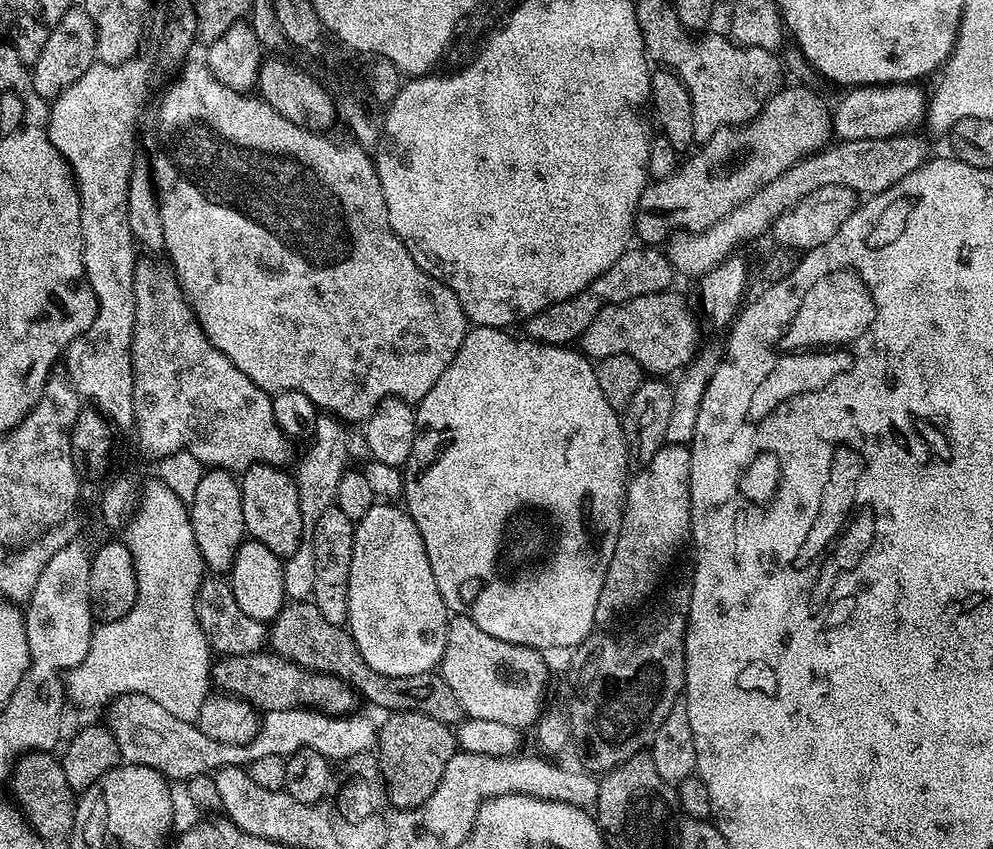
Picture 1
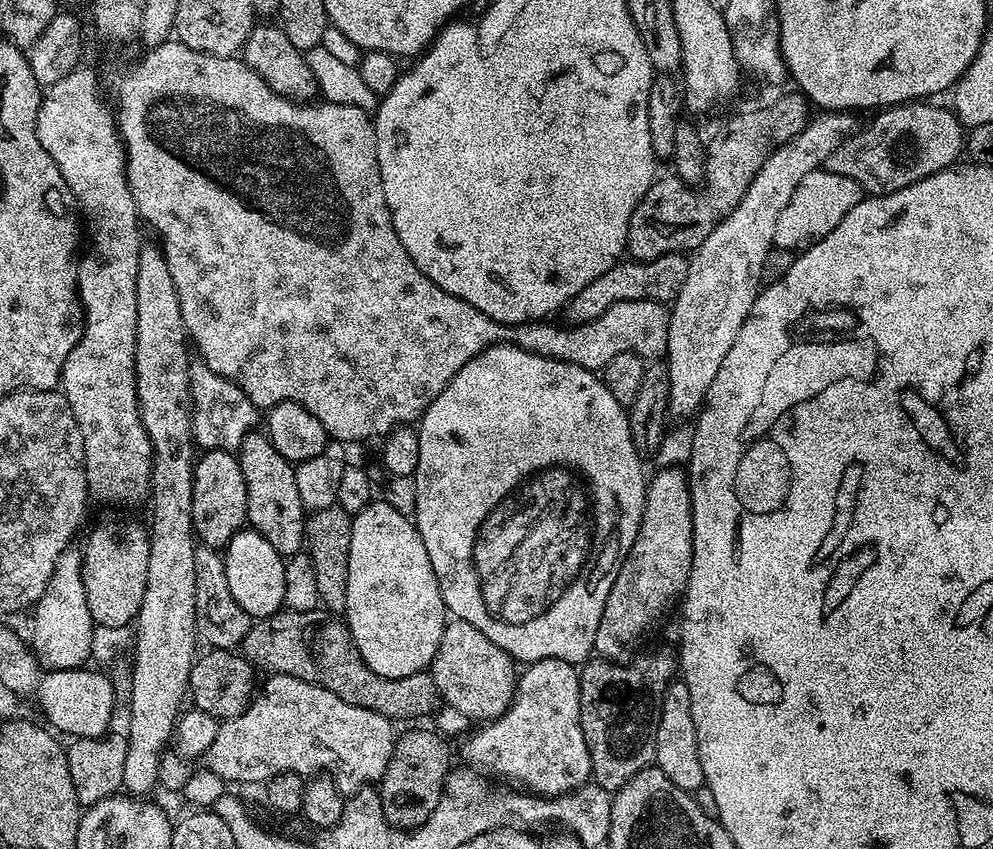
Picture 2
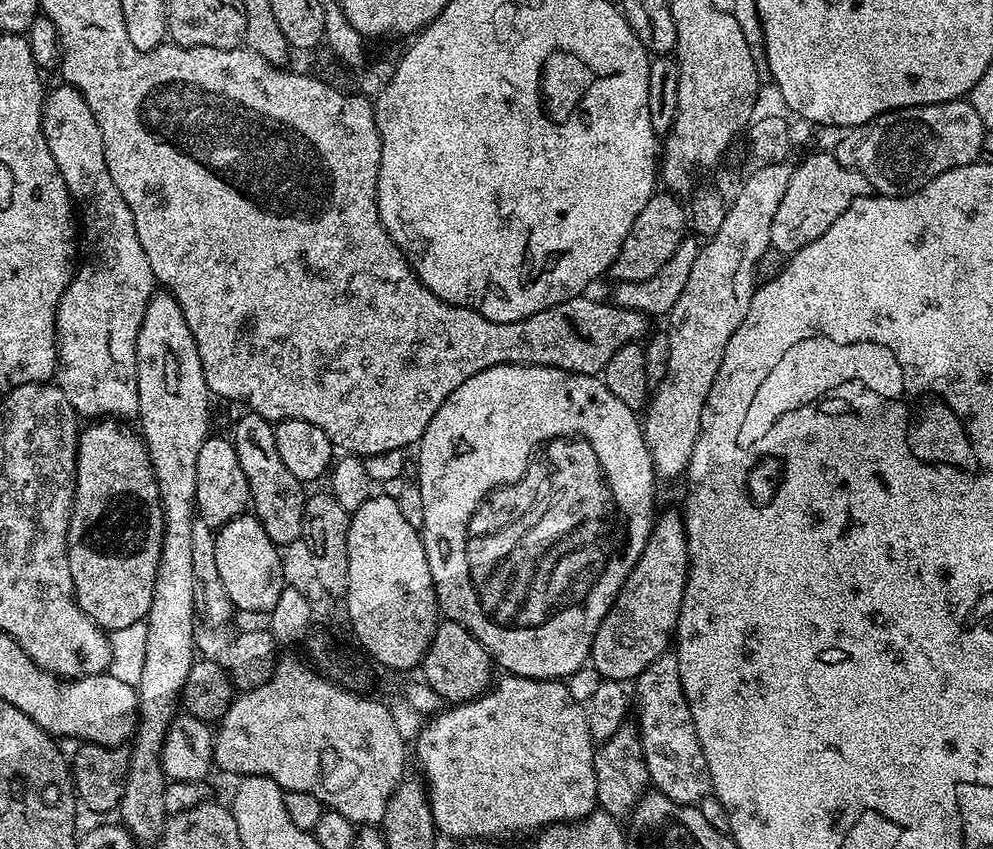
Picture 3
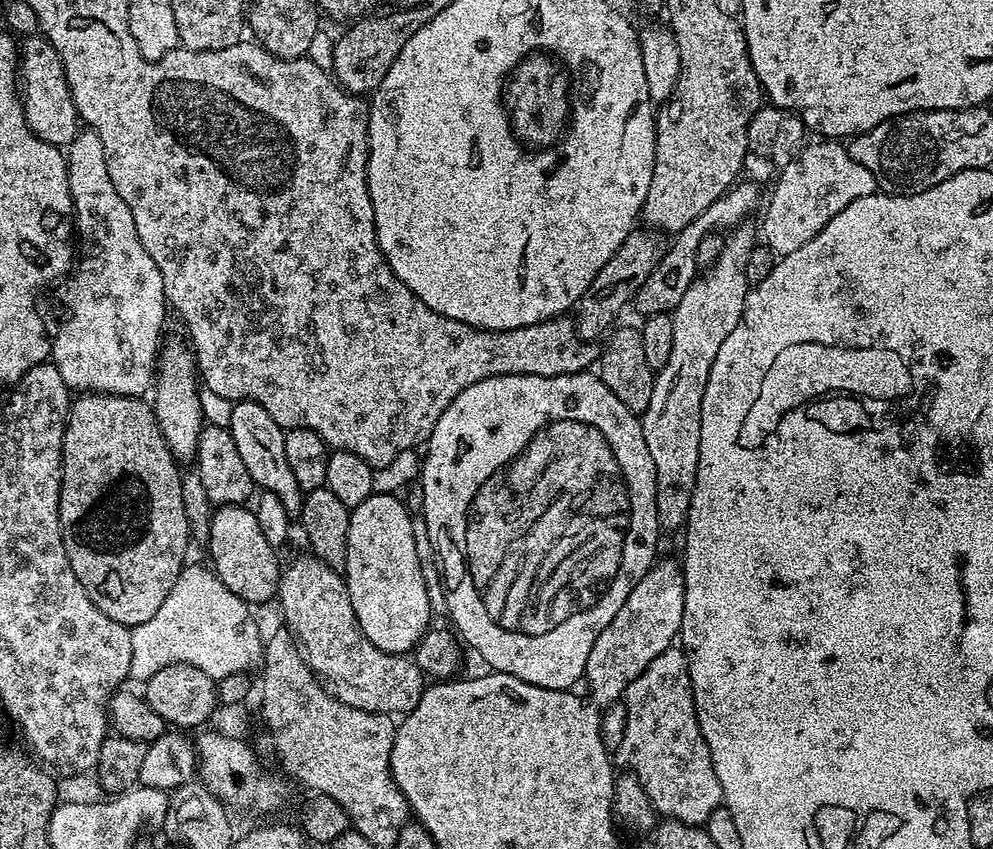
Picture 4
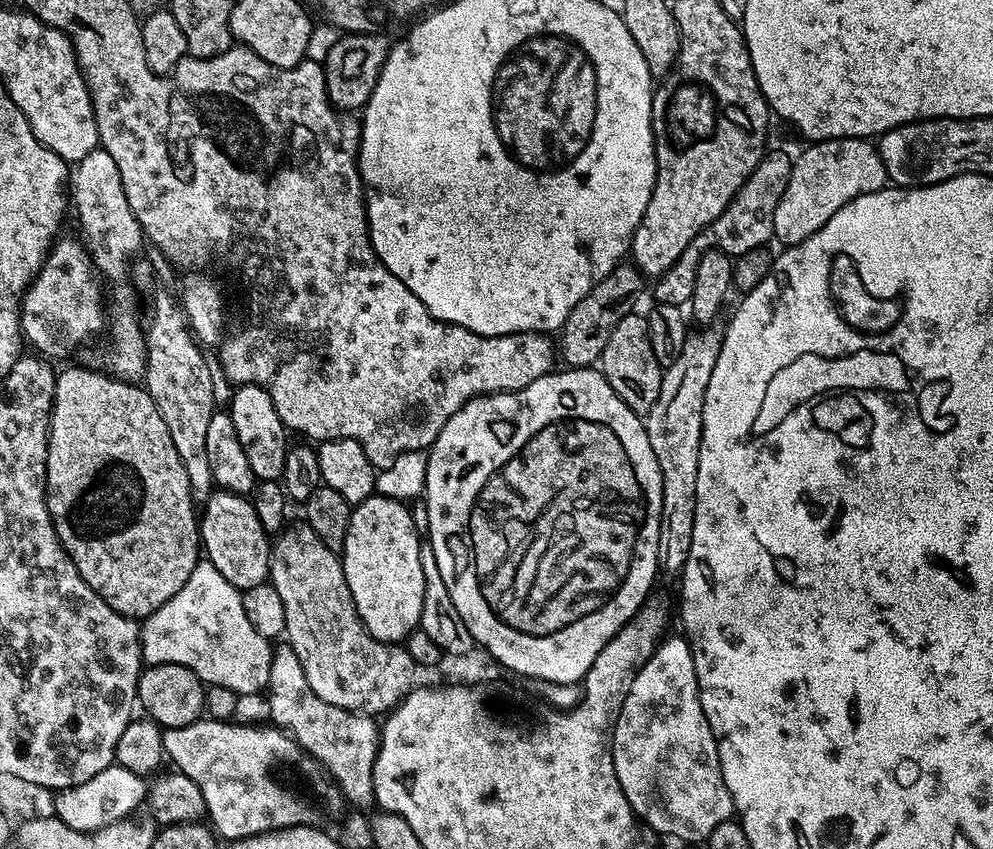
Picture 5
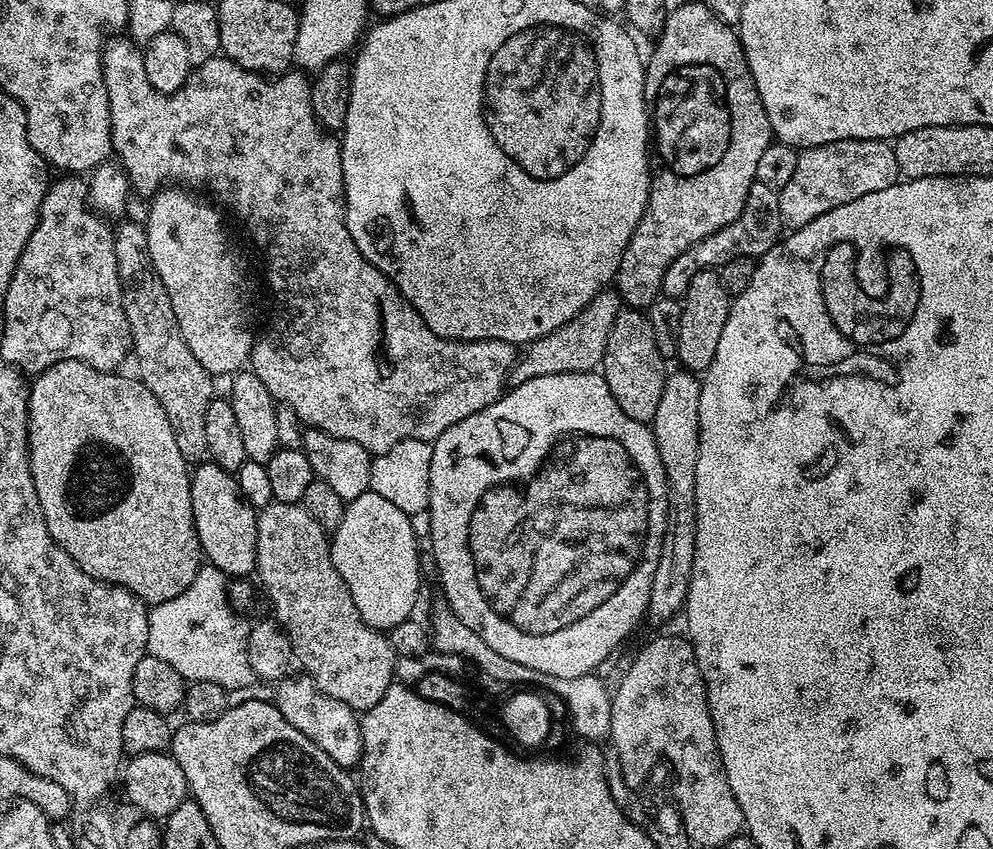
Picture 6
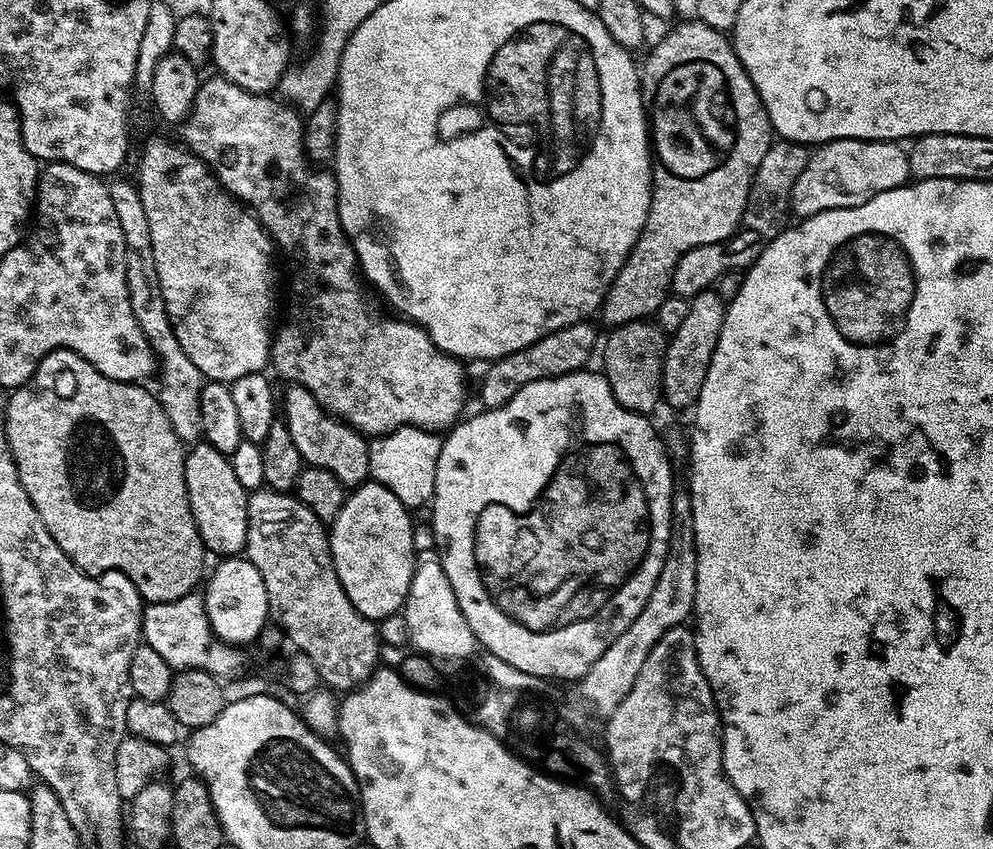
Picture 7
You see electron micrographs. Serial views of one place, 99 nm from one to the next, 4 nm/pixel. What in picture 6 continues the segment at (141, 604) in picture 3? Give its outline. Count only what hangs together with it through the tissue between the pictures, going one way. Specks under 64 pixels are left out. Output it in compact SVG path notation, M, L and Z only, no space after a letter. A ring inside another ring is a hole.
M63 360L39 373L28 389L28 461L30 474L34 478L34 490L38 494L38 502L42 506L42 514L54 542L58 542L58 546L62 546L62 550L70 554L73 562L95 580L102 580L109 586L125 588L137 600L143 600L145 605L151 606L170 598L178 598L178 594L182 594L182 590L186 590L186 586L194 582L194 574L198 574L202 566L200 539L194 526L194 510L190 498L192 478L189 461L182 458L182 450L178 450L178 442L174 442L174 430L170 426L170 418L166 418L166 410L162 410L162 402L158 402L158 398L150 394L143 380L131 380L128 376L120 375L116 372L94 370L77 360Z

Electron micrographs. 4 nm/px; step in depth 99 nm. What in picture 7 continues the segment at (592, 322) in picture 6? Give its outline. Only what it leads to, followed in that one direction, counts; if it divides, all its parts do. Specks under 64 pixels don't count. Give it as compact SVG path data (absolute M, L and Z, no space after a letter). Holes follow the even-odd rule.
M581 322L579 324L571 324L562 330L554 330L550 334L546 334L538 342L534 342L530 346L526 346L522 350L514 350L514 354L506 354L501 360L493 360L487 365L488 368L484 372L484 377L480 380L480 400L485 409L501 408L506 402L510 402L510 398L514 394L518 394L518 390L522 390L522 386L526 386L530 382L538 382L545 380L551 376L561 376L562 374L570 374L571 372L579 372L585 367L584 364L592 356L592 351L598 348L598 340L596 344L596 328L592 322Z

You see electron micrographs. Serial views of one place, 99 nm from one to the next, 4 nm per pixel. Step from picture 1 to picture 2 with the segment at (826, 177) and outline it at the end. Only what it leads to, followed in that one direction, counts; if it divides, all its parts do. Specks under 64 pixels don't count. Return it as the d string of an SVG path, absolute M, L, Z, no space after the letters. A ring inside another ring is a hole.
M909 102L877 111L868 125L861 127L852 136L830 154L826 165L834 174L846 174L846 178L854 178L864 188L865 193L874 196L894 194L930 174L940 172L944 168L953 167L961 159L965 151L966 128L956 117L951 107L939 108L936 102Z

